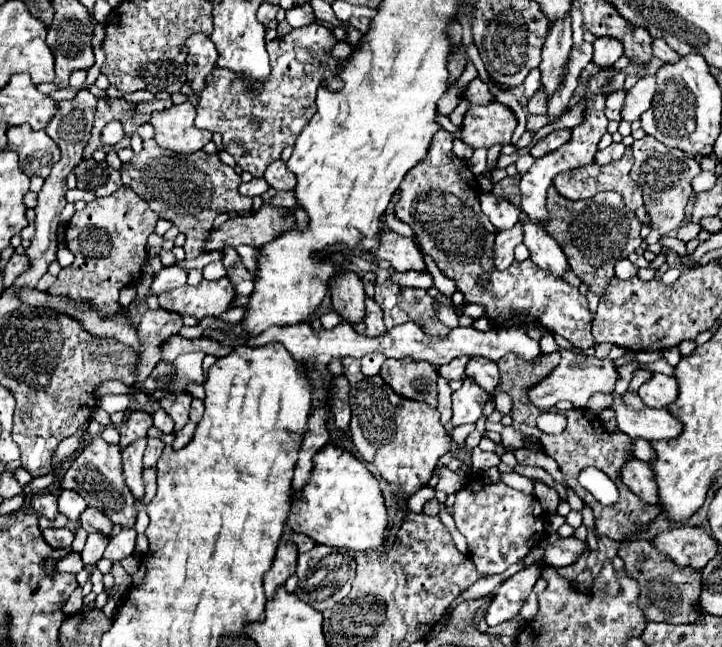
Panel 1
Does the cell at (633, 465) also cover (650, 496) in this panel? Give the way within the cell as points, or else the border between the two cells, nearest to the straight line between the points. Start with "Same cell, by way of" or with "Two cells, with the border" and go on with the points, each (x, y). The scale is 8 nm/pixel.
Same cell, by way of (642, 481)

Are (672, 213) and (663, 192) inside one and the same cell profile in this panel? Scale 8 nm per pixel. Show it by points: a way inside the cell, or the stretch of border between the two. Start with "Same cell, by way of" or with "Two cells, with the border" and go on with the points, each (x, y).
Same cell, by way of (666, 203)

